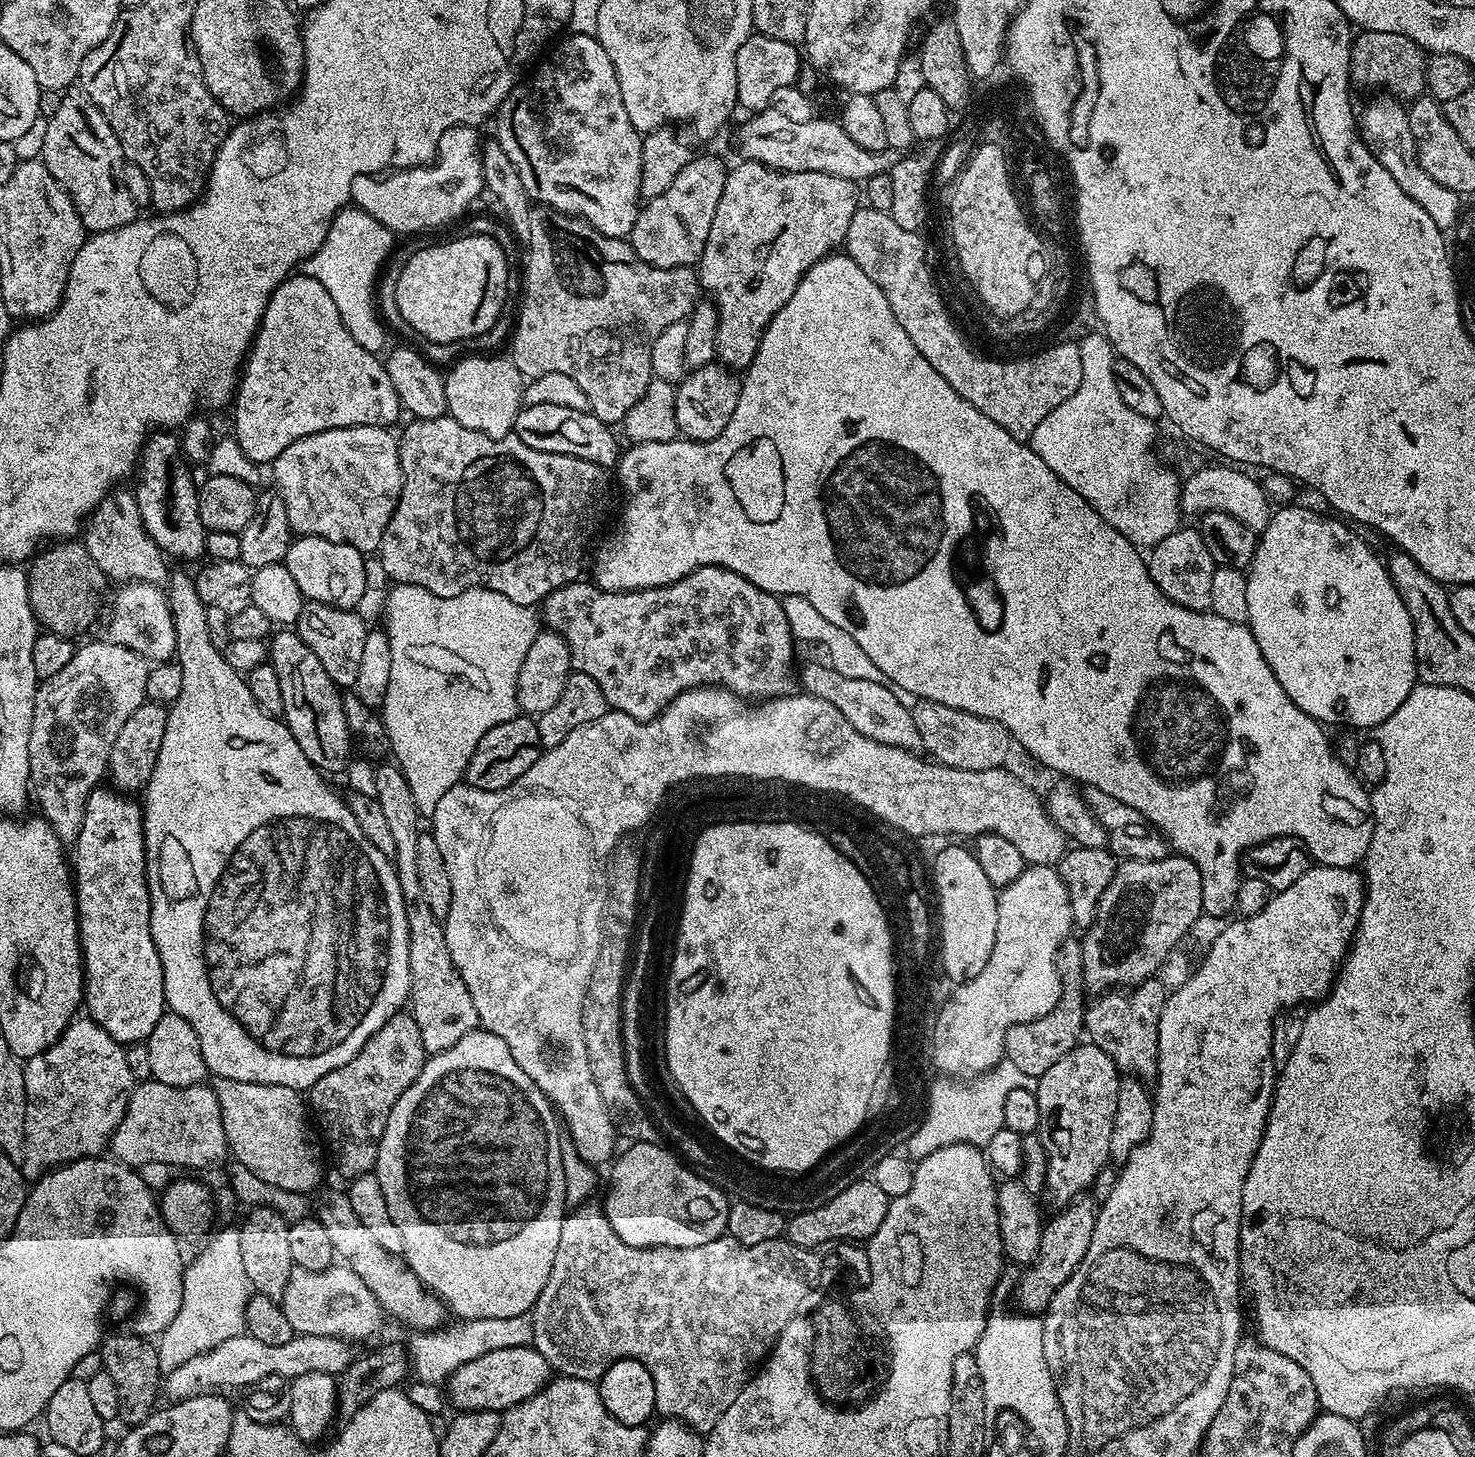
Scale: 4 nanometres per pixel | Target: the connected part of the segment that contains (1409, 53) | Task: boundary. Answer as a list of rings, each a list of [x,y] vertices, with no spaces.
[[[1363,29],[1354,37],[1351,48],[1351,70],[1349,79],[1356,87],[1376,88],[1378,90],[1382,85],[1394,86],[1393,93],[1402,100],[1413,100],[1421,95],[1426,88],[1426,54],[1416,42],[1410,38],[1406,38],[1404,34],[1393,34],[1385,31],[1370,31]]]

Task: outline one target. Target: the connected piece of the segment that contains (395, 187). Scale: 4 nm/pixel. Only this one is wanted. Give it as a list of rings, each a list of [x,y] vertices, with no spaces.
[[[463,124],[457,128],[446,130],[440,139],[440,150],[435,160],[425,164],[423,168],[401,168],[389,171],[384,175],[359,176],[352,180],[351,203],[370,214],[382,226],[386,226],[394,234],[400,232],[424,232],[427,228],[440,228],[451,220],[459,221],[465,215],[464,211],[476,200],[479,192],[485,191],[484,174],[482,172],[482,139],[475,127]]]

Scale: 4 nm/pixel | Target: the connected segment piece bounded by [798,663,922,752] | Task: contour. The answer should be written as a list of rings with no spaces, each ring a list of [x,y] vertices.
[[[824,663],[801,667],[798,684],[807,695],[822,698],[830,702],[830,706],[838,706],[850,726],[854,726],[860,734],[866,734],[866,738],[886,746],[905,748],[907,752],[916,752],[921,747],[922,741],[918,726],[914,726],[912,710],[898,702],[896,692],[887,683],[870,682],[866,678],[846,678],[846,674],[838,674],[838,670]]]

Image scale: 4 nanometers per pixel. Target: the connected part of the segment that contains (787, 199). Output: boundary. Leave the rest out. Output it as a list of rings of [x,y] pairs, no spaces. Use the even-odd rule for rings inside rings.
[[[744,160],[735,169],[729,171],[726,178],[726,190],[722,190],[722,202],[718,202],[718,211],[714,214],[714,226],[710,226],[710,238],[706,238],[704,252],[700,255],[698,265],[698,279],[700,287],[705,293],[711,296],[716,309],[720,312],[718,322],[718,338],[716,339],[716,355],[719,363],[724,367],[733,370],[747,370],[752,365],[754,354],[770,326],[770,322],[790,302],[794,290],[802,282],[802,278],[819,260],[823,260],[833,250],[839,249],[846,238],[846,230],[850,230],[850,218],[854,218],[858,205],[861,203],[862,196],[856,193],[858,188],[857,181],[838,178],[834,174],[822,174],[821,172],[777,172],[774,168],[767,168],[764,164],[759,164],[753,160]]]

